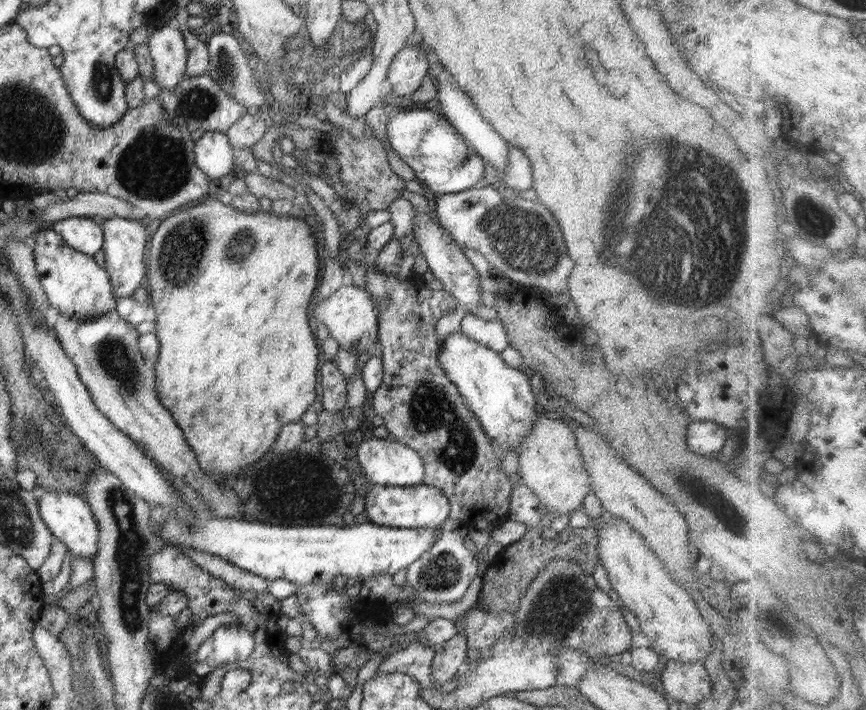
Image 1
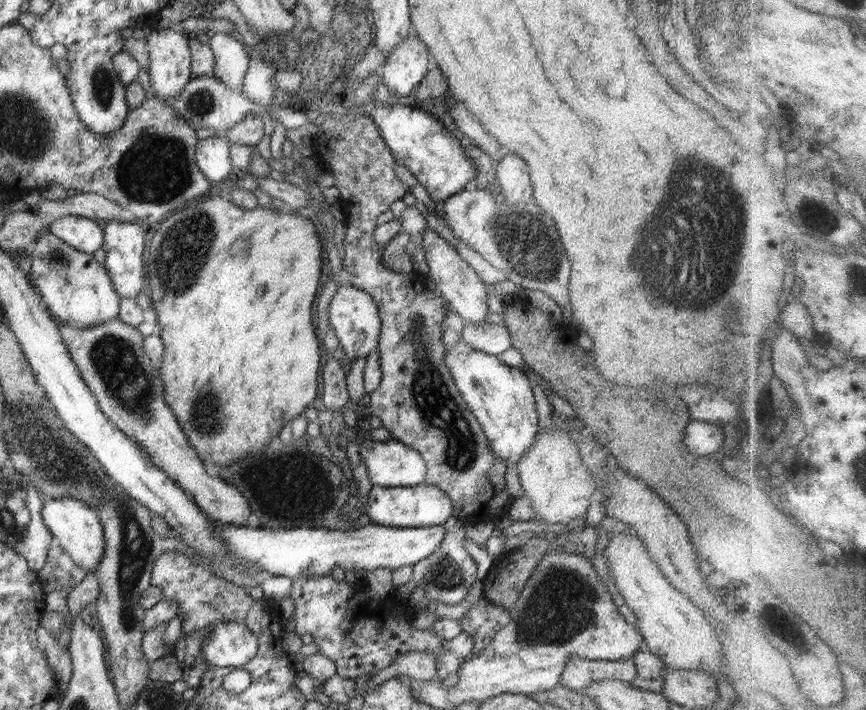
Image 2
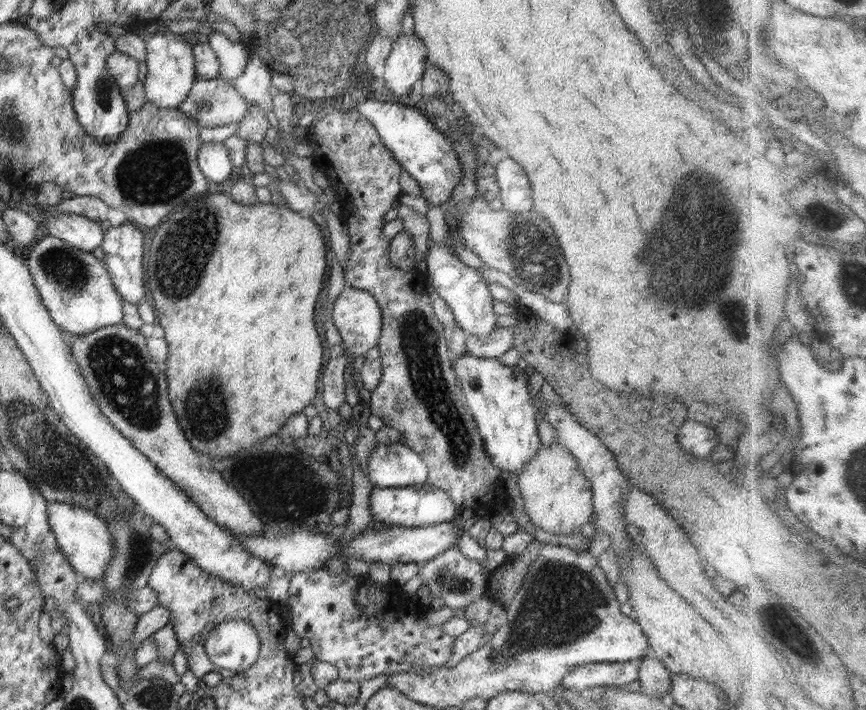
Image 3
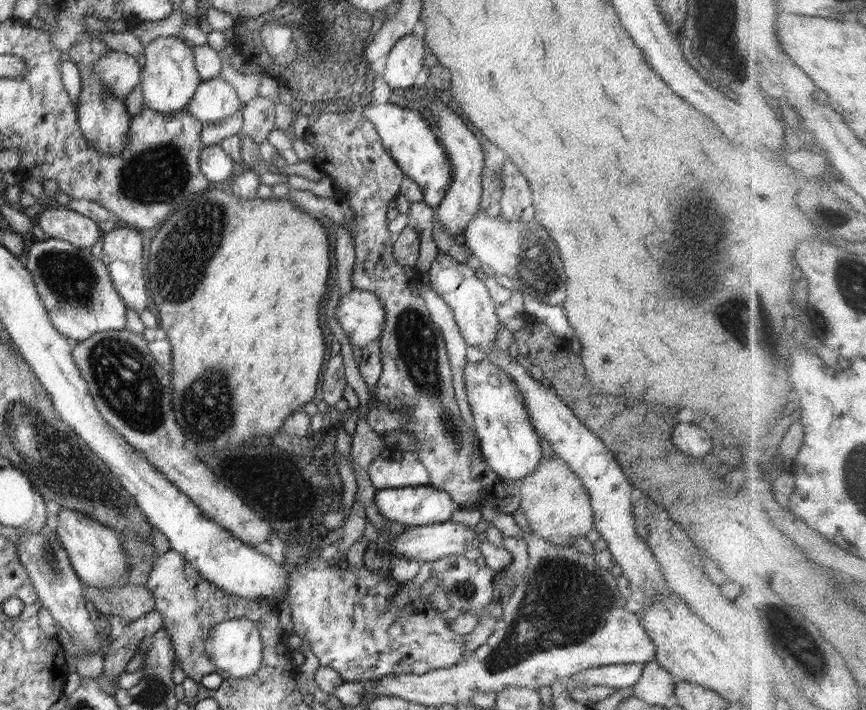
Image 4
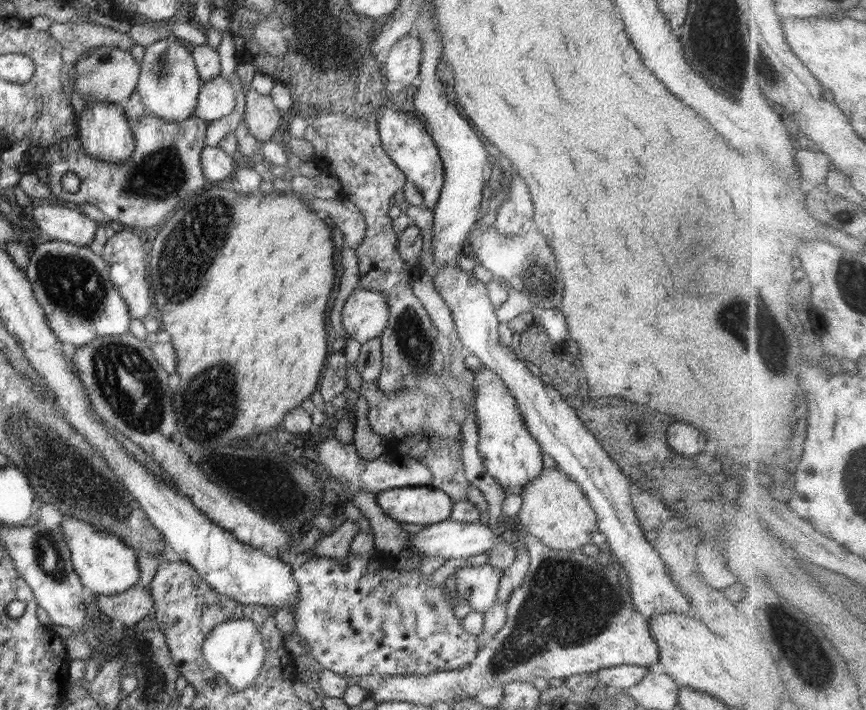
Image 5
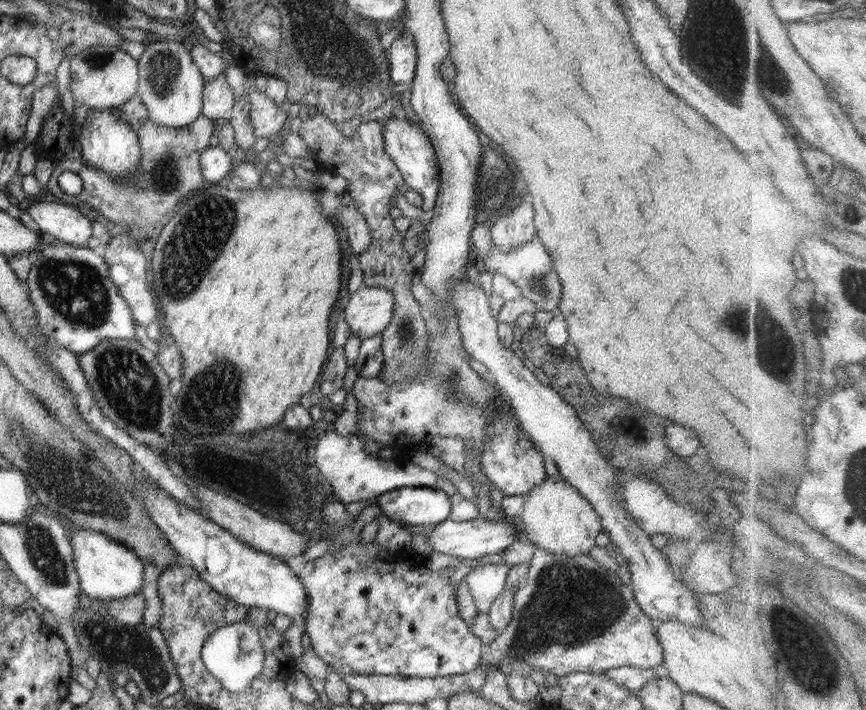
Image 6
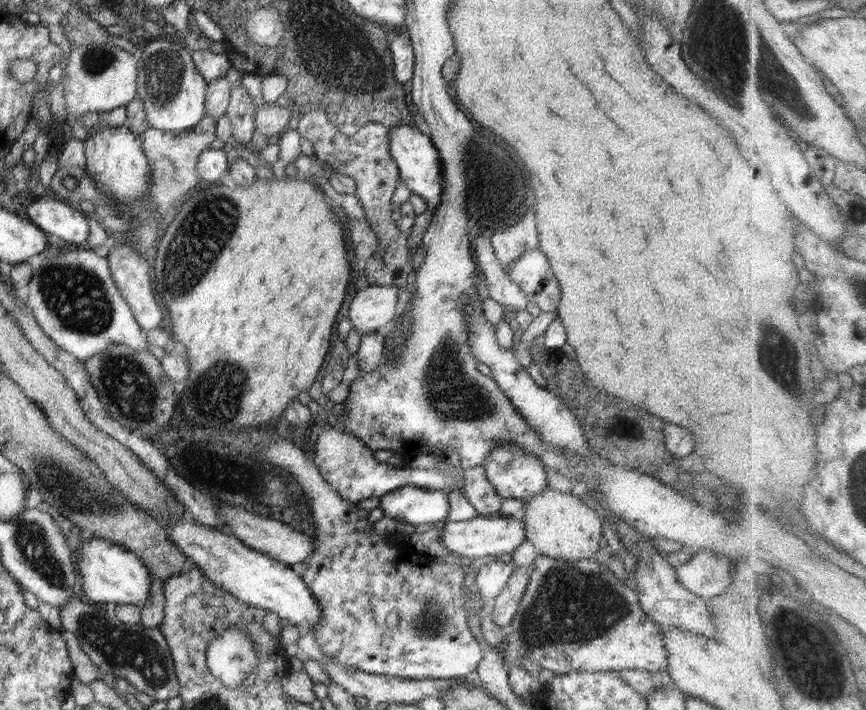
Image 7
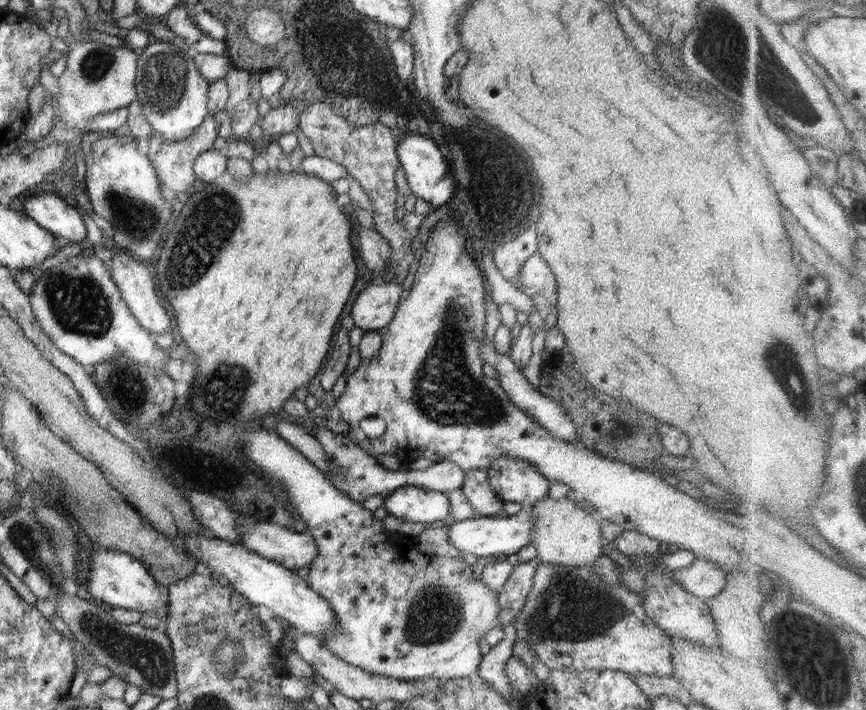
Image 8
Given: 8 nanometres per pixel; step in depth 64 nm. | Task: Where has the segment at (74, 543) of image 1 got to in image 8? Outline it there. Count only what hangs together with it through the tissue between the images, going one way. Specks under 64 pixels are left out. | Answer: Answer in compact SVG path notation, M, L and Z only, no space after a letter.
M94 545L89 557L88 587L86 590L97 602L103 601L116 607L140 612L153 612L167 615L167 600L163 599L165 589L159 586L157 580L146 566L135 556L116 549Z

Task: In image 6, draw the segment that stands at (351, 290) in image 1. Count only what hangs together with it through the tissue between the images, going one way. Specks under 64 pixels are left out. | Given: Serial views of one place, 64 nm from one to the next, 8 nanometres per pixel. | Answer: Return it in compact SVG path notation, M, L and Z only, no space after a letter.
M361 287L351 294L342 318L350 327L351 336L368 338L380 335L394 316L393 292L387 288Z

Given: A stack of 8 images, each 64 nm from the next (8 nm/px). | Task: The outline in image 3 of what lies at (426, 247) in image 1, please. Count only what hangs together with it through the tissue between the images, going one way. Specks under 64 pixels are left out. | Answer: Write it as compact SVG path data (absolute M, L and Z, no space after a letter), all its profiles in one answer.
M432 239L427 242L427 245L428 275L426 275L425 282L431 284L438 296L446 301L453 311L457 326L464 334L482 338L489 336L492 330L496 330L498 316L494 313L493 298L488 290L486 280L478 270L466 266L462 260L459 260L452 250L440 246Z

